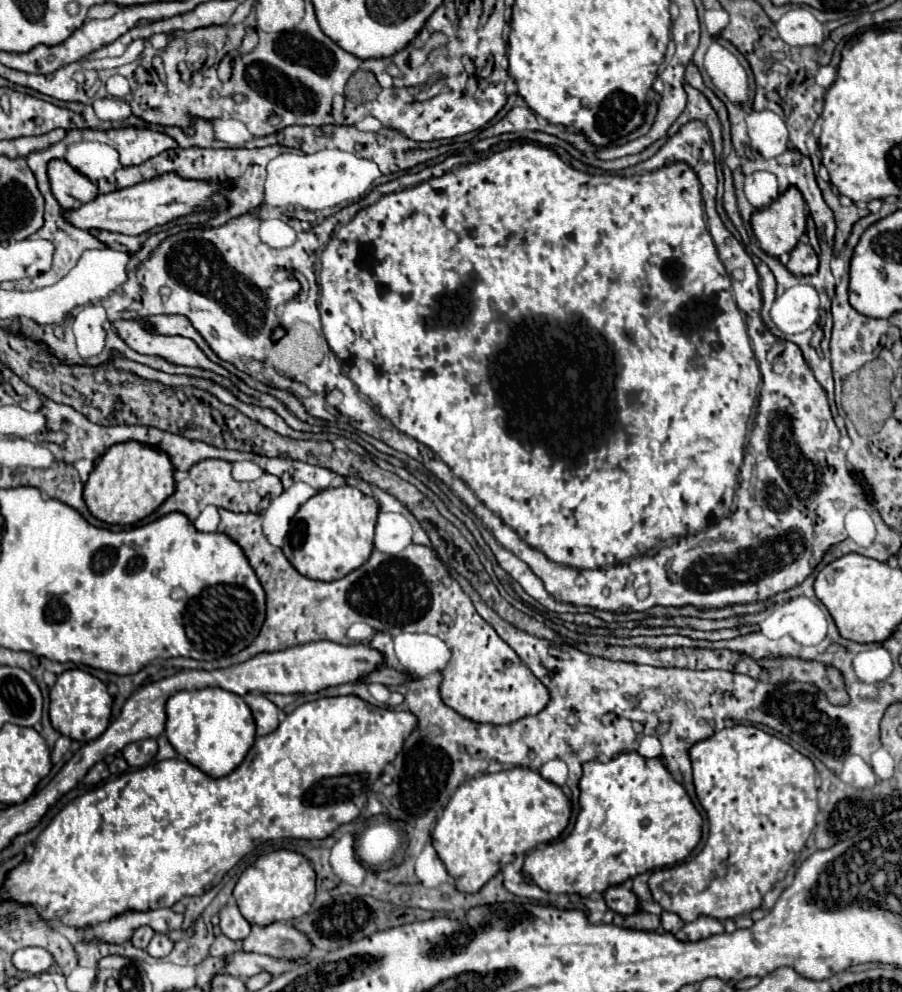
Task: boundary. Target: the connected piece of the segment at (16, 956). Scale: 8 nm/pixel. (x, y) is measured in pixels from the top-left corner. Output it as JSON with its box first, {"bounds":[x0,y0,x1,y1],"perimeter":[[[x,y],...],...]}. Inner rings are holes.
{"bounds":[12,948,54,974],"perimeter":[[[22,948],[12,954],[12,962],[20,972],[26,974],[42,974],[54,964],[54,958],[44,948]]]}

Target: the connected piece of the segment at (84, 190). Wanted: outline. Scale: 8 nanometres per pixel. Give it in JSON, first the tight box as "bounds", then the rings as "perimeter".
{"bounds":[48,160,96,210],"perimeter":[[[52,160],[48,164],[48,176],[52,184],[52,194],[64,210],[76,210],[86,202],[96,200],[96,184],[84,178],[78,170],[68,166],[64,160]]]}

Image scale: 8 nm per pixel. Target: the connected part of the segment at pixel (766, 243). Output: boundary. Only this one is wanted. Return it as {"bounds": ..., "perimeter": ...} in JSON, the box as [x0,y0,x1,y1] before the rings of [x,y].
{"bounds":[752,188,806,258],"perimeter":[[[790,188],[788,192],[780,194],[768,208],[756,210],[752,214],[752,228],[754,228],[754,234],[758,238],[760,248],[768,256],[780,258],[780,256],[792,252],[806,232],[806,210],[804,210],[802,194],[796,188]]]}

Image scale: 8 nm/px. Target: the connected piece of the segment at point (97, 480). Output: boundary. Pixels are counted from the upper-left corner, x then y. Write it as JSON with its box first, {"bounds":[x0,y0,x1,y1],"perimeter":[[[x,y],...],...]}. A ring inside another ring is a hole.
{"bounds":[84,442,174,526],"perimeter":[[[124,442],[110,446],[108,452],[96,462],[88,482],[84,484],[84,502],[94,518],[106,524],[128,526],[150,516],[160,502],[164,502],[164,498],[174,494],[174,490],[174,466],[168,454],[140,442]]]}

